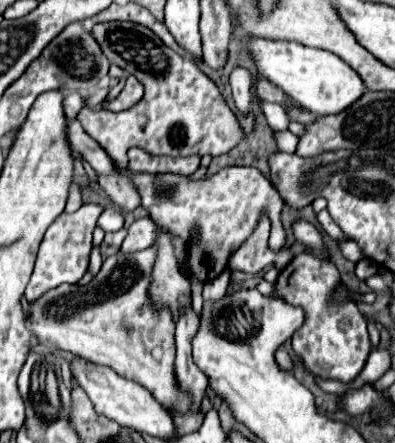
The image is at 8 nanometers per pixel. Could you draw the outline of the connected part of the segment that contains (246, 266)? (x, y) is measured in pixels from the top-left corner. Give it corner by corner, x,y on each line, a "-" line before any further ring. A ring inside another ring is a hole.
262,216
256,230
244,244
232,252
228,260
228,268
242,270
248,274
258,274
269,265
274,265
278,270
285,268
293,258
288,249
279,253
269,250
268,238
271,231
271,222
268,216

